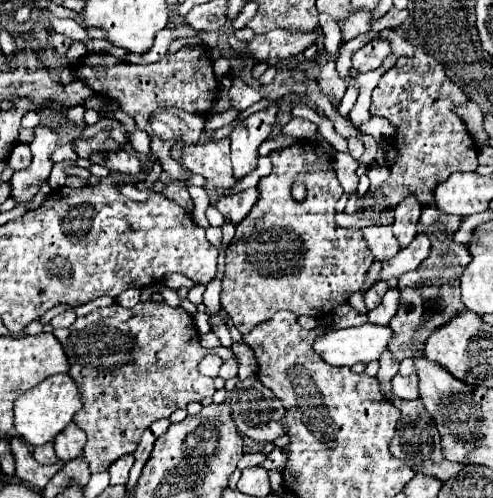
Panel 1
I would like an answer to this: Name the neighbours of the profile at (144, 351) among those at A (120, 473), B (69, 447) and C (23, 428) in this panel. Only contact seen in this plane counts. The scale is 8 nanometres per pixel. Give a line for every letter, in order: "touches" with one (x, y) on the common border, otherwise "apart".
A: touches (118, 459)
B: touches (83, 431)
C: touches (79, 395)

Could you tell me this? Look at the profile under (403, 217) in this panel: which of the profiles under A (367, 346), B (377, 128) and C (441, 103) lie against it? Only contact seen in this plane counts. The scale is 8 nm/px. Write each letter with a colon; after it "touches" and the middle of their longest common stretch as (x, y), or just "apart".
A: apart
B: apart
C: touches (414, 198)

